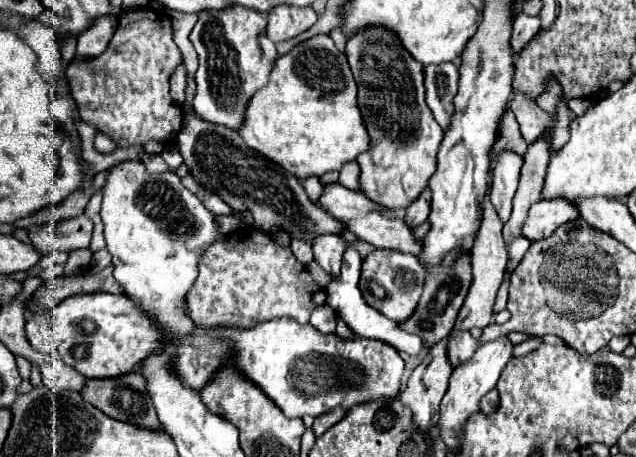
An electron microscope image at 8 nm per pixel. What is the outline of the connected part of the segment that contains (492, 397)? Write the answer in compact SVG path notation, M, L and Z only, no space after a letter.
M492 389L486 397L482 397L482 401L480 401L482 413L484 413L484 415L492 415L492 413L498 409L498 405L500 405L498 399L500 399L500 397L498 397L498 391L496 391L496 389Z

